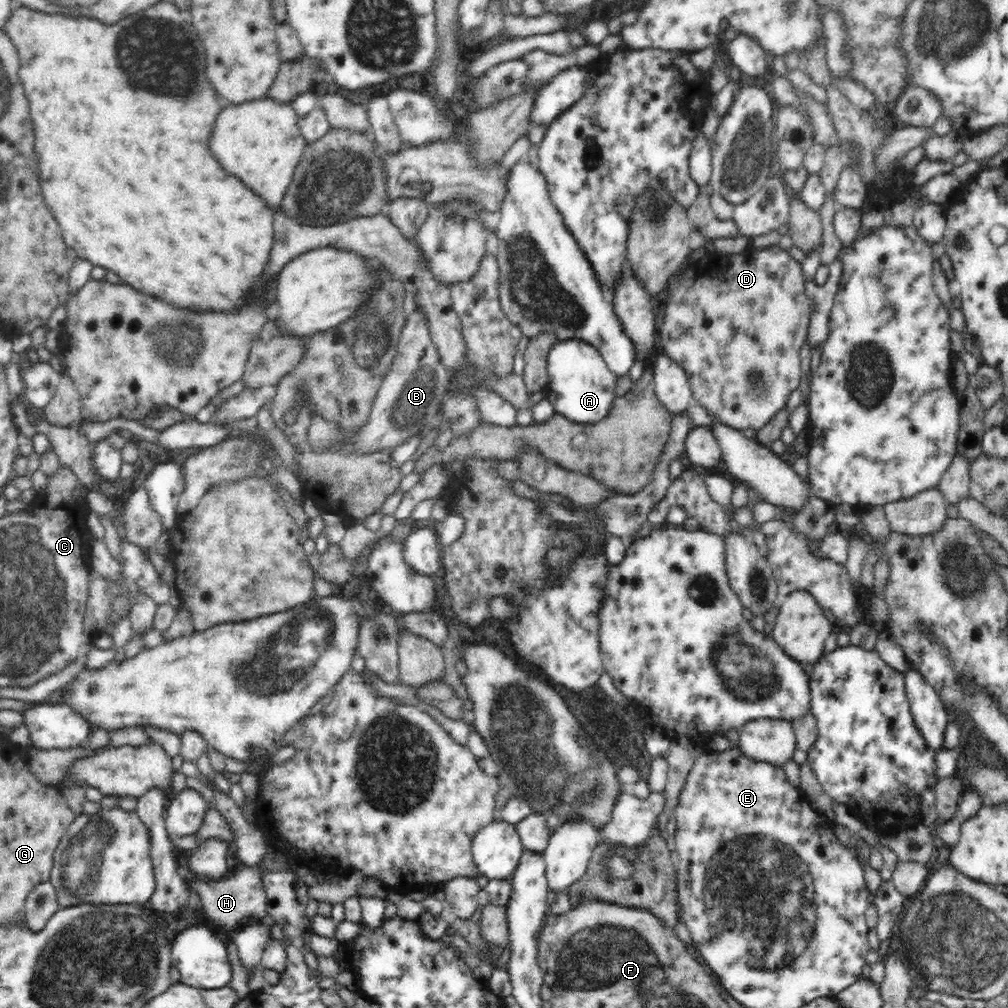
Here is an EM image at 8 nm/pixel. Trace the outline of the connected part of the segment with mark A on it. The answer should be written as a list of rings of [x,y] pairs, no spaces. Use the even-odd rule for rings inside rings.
[[[581,339],[559,340],[547,357],[549,381],[541,389],[554,407],[574,426],[598,424],[610,414],[616,398],[616,375],[610,372],[598,350]]]

